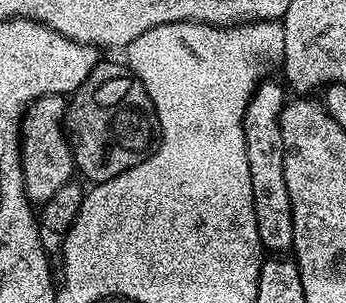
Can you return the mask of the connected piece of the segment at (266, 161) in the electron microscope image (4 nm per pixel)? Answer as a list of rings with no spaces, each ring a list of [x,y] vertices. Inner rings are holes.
[[[262,79],[249,100],[241,123],[247,150],[247,170],[251,174],[251,194],[255,202],[255,222],[259,226],[262,249],[269,254],[288,253],[295,238],[291,194],[287,192],[287,178],[283,178],[285,143],[281,133],[281,112],[287,103],[285,92],[287,88],[284,83]]]

